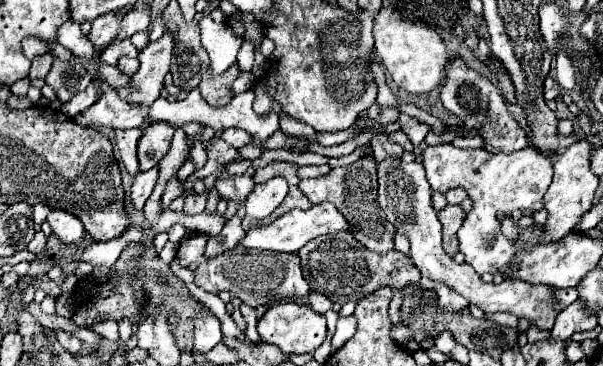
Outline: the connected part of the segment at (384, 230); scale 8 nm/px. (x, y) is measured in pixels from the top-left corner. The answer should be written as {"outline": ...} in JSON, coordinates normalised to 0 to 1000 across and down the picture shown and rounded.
{"outline":[[[600,426],[580,454],[567,459],[551,459],[544,475],[531,486],[511,486],[498,492],[494,514],[511,536],[517,557],[531,557],[537,546],[551,552],[577,601],[584,639],[597,667],[610,683],[620,683],[627,694],[640,694],[653,678],[653,623],[647,623],[647,607],[640,590],[633,590],[633,574],[627,568],[627,541],[624,541],[624,437],[617,426]]]}

